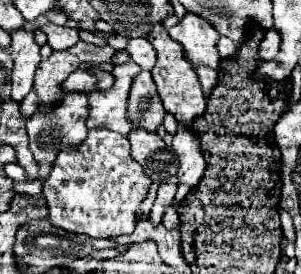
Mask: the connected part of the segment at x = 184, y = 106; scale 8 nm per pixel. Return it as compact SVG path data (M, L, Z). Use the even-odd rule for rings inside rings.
M162 22L152 26L152 32L148 34L148 40L150 40L150 44L154 46L154 50L158 54L156 66L152 68L152 76L156 78L158 94L162 98L162 104L164 104L166 112L174 114L178 122L192 124L192 120L198 118L200 114L204 114L204 110L206 110L206 98L204 98L200 80L198 80L198 76L196 76L196 72L192 68L192 62L184 56L184 50L180 48L180 42L172 40L168 36L168 30L166 30L166 26Z

